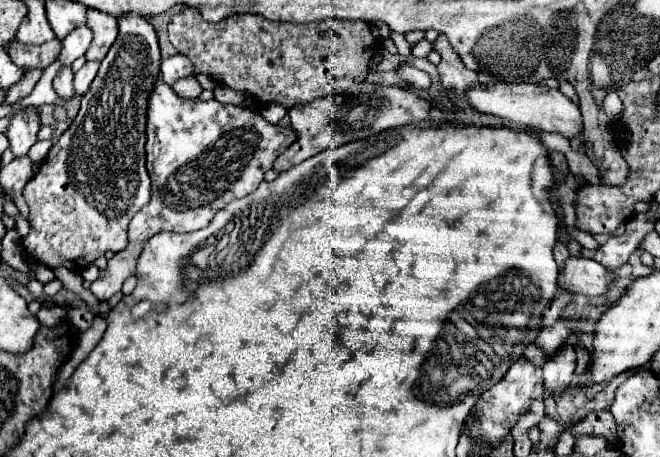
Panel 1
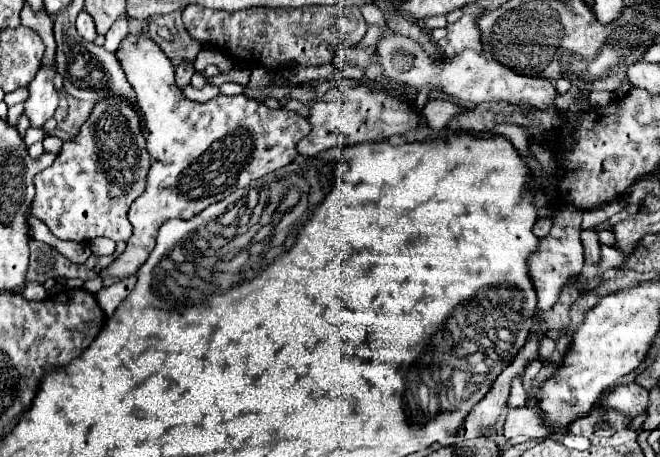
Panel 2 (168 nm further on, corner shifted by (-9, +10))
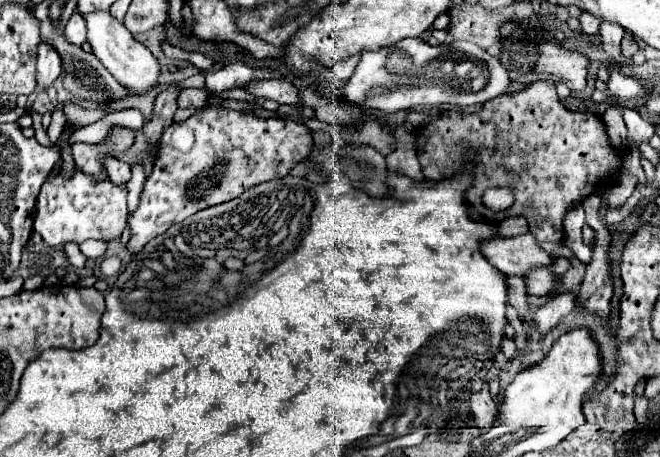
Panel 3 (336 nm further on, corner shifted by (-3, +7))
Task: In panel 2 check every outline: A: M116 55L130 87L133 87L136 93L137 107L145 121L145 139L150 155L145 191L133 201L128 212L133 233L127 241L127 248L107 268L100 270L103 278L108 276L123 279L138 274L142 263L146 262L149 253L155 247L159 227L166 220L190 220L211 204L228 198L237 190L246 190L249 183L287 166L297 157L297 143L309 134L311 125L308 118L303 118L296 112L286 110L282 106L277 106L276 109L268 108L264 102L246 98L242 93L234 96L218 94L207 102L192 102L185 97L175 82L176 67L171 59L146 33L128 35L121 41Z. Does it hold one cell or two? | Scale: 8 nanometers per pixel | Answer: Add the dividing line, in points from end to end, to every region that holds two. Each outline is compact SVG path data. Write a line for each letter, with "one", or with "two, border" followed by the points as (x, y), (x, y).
A: one

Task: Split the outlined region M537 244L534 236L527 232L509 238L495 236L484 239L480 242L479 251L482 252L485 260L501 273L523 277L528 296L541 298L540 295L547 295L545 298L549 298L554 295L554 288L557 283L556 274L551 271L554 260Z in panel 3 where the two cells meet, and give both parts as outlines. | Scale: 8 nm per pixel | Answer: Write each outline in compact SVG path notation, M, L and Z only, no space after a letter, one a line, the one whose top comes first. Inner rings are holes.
M527 232L509 238L495 236L484 239L479 251L501 273L525 277L527 271L553 267L552 257L537 244L534 236Z
M542 268L527 271L525 277L525 287L528 296L547 295L545 298L554 295L554 288L557 283L556 274L551 269Z

